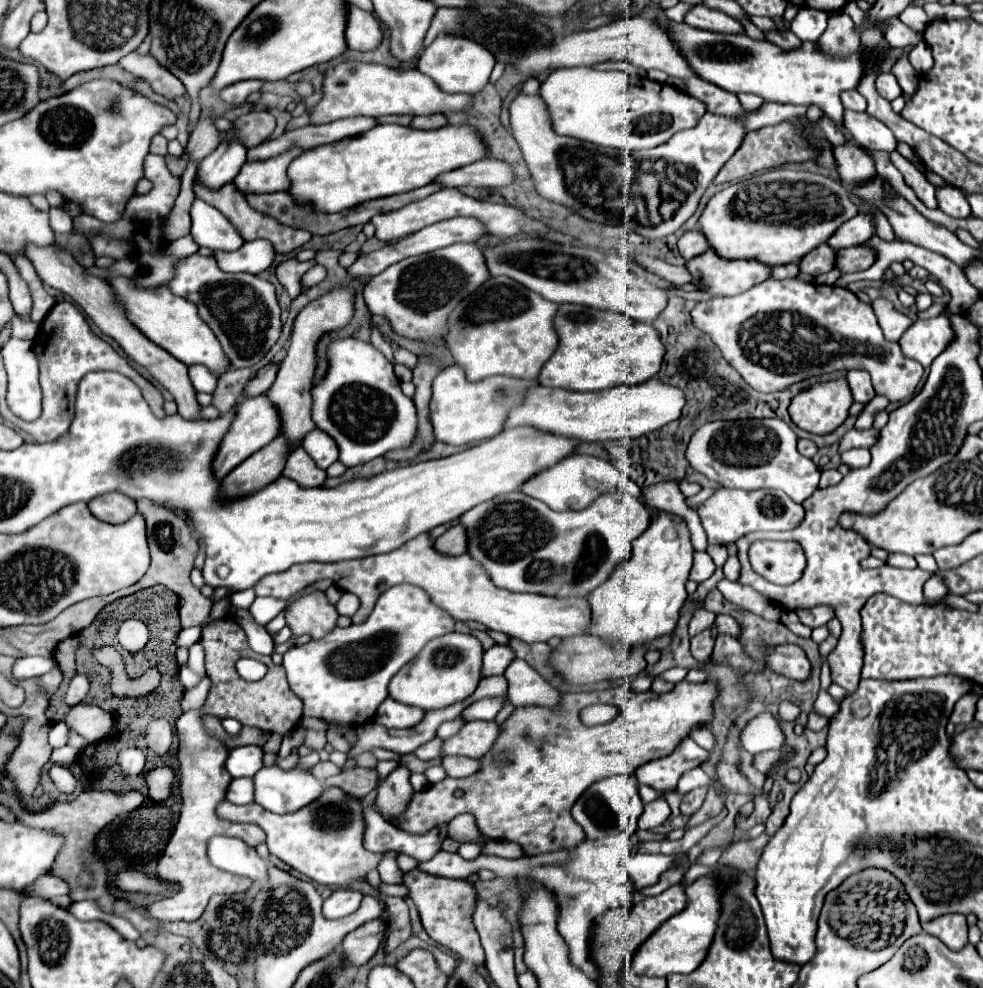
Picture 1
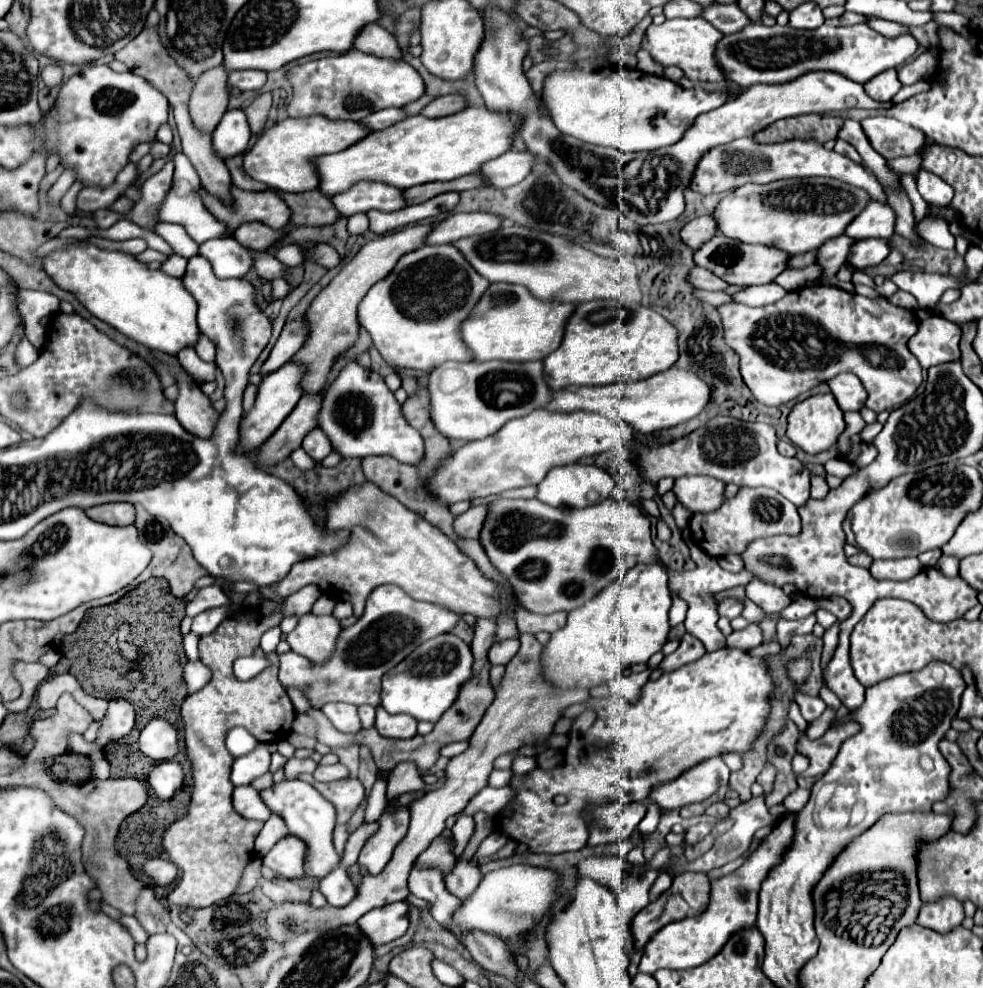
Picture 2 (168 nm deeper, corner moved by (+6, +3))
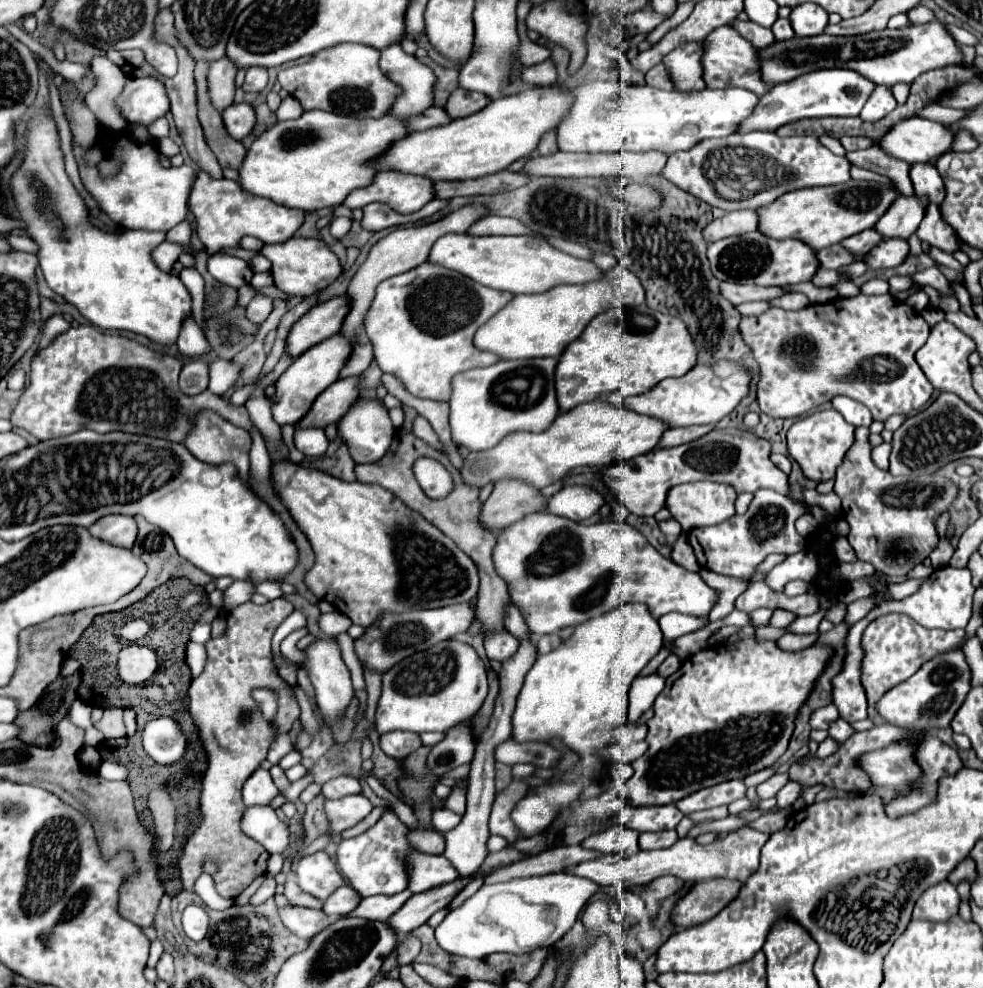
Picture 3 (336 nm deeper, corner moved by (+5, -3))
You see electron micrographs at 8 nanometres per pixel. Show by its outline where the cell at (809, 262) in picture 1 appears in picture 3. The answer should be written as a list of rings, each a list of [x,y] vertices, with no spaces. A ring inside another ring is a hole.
[[[867,229],[863,233],[857,233],[855,237],[847,237],[847,241],[841,241],[841,243],[843,243],[843,249],[851,249],[855,257],[863,257],[879,241],[881,241],[881,235],[875,229]]]

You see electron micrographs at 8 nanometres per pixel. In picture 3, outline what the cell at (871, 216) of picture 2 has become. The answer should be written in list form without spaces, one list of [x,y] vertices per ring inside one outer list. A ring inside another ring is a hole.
[[[899,195],[899,201],[895,201],[895,205],[891,205],[891,209],[887,209],[887,213],[881,217],[881,221],[875,229],[879,229],[883,239],[895,239],[895,237],[907,239],[909,235],[913,235],[917,231],[927,203],[929,201],[925,197]]]

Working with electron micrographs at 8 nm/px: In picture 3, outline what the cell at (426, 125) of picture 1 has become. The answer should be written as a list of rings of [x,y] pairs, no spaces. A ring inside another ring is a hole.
[[[455,89],[445,105],[445,111],[451,119],[459,119],[459,117],[467,117],[471,113],[481,111],[485,105],[489,103],[489,99],[483,93],[475,93],[475,91],[465,91],[465,89]]]

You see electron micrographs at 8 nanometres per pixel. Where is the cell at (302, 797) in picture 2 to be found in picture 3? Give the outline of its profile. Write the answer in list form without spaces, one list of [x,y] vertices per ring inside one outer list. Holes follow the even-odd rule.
[[[325,851],[301,859],[295,875],[299,887],[317,899],[327,899],[339,885],[345,885],[335,861]]]

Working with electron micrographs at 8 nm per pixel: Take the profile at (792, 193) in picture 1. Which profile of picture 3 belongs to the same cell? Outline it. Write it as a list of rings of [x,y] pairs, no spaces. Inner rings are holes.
[[[849,181],[849,185],[797,189],[785,193],[783,197],[777,197],[771,205],[755,209],[759,217],[757,231],[767,233],[767,237],[775,237],[775,239],[799,237],[799,241],[807,241],[811,249],[819,251],[825,249],[827,245],[839,243],[845,237],[871,229],[897,197],[899,191],[889,189],[887,185],[875,181]],[[847,191],[849,191],[849,201],[847,201]]]

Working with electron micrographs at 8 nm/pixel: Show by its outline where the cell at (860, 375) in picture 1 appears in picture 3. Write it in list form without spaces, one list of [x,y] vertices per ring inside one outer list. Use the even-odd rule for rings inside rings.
[[[833,397],[831,403],[833,403],[833,409],[837,409],[845,417],[845,421],[855,425],[855,427],[859,427],[859,425],[869,427],[873,421],[869,409],[851,397]]]

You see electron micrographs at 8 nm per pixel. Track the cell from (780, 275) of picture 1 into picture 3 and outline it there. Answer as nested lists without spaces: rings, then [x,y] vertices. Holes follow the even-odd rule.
[[[831,245],[827,249],[821,249],[821,251],[817,251],[817,257],[819,257],[821,269],[839,269],[839,267],[851,263],[851,261],[861,259],[861,257],[849,255],[841,245]]]

